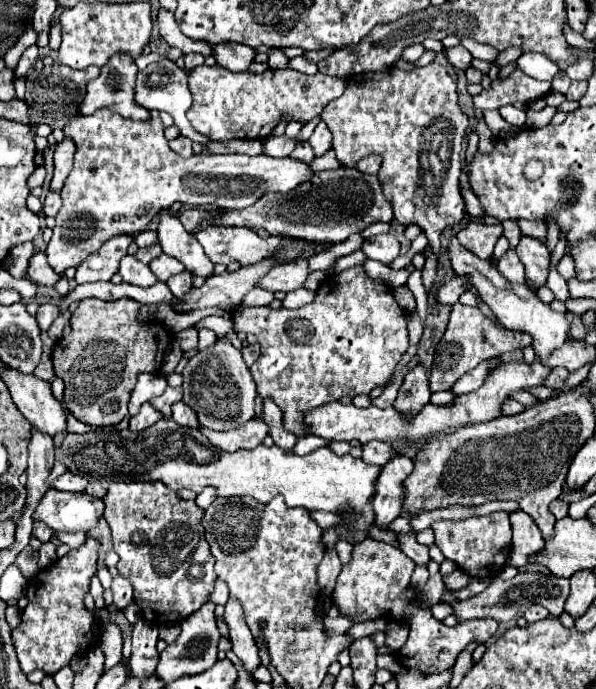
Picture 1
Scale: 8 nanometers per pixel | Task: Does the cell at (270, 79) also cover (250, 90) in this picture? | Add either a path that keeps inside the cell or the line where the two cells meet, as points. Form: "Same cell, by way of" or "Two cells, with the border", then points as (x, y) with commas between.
Same cell, by way of (262, 88)

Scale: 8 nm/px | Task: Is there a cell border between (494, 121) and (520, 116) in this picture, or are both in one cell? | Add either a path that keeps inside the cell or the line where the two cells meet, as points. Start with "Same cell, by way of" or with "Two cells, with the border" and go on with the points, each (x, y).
Two cells, with the border (498, 109), (502, 118), (510, 125), (520, 128), (525, 125)

